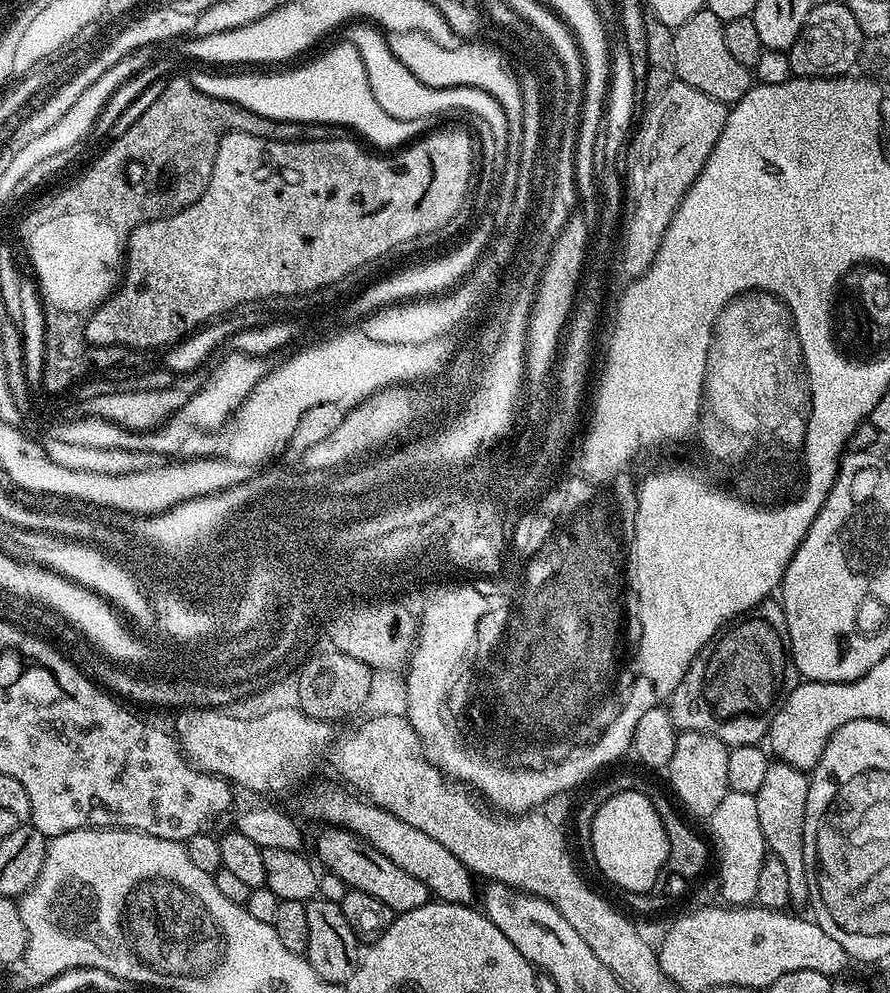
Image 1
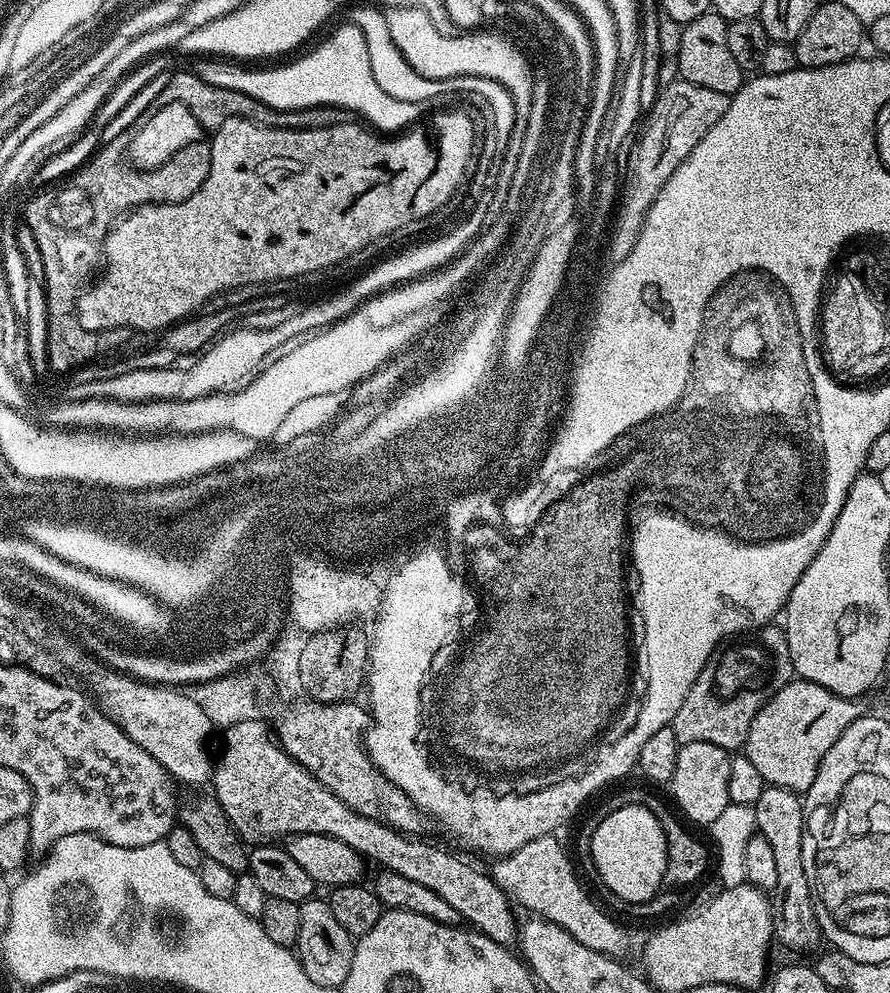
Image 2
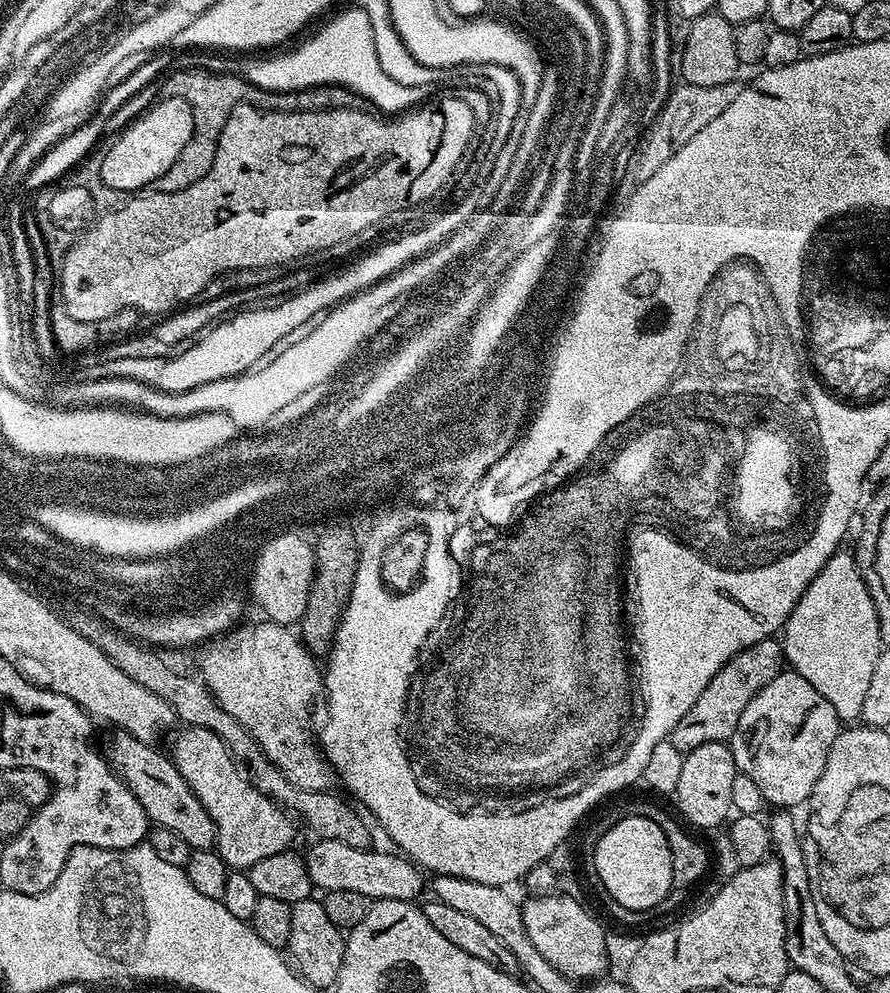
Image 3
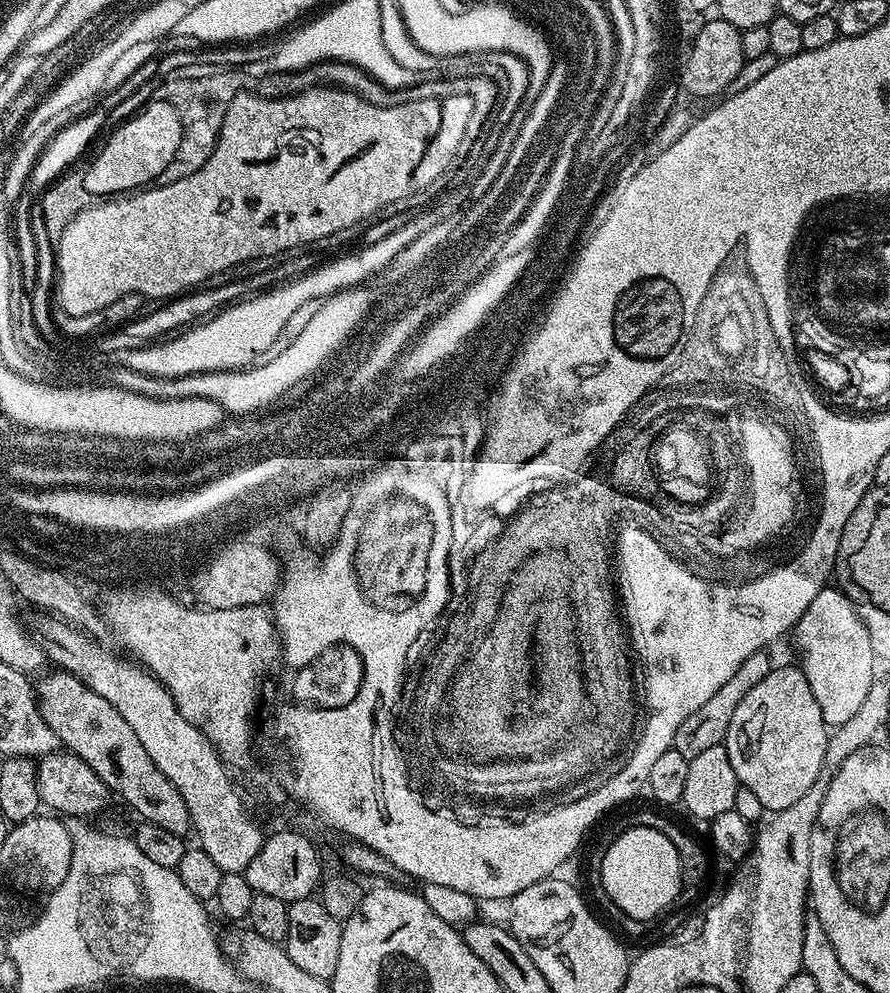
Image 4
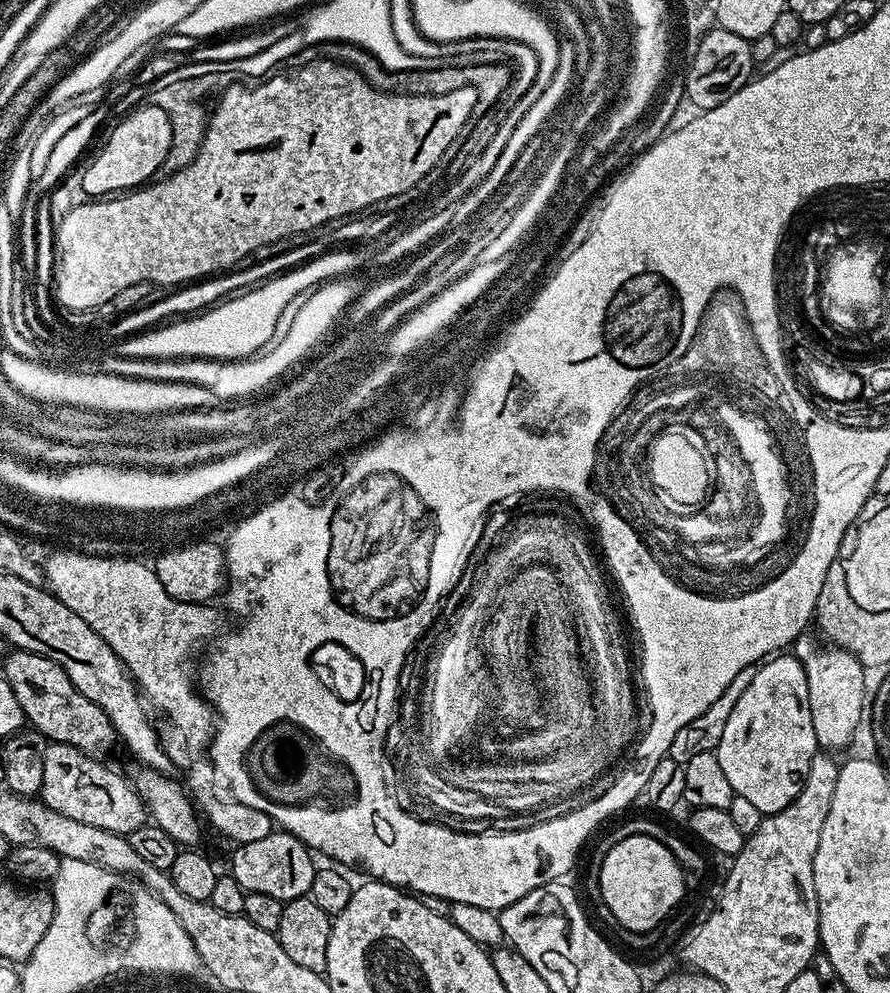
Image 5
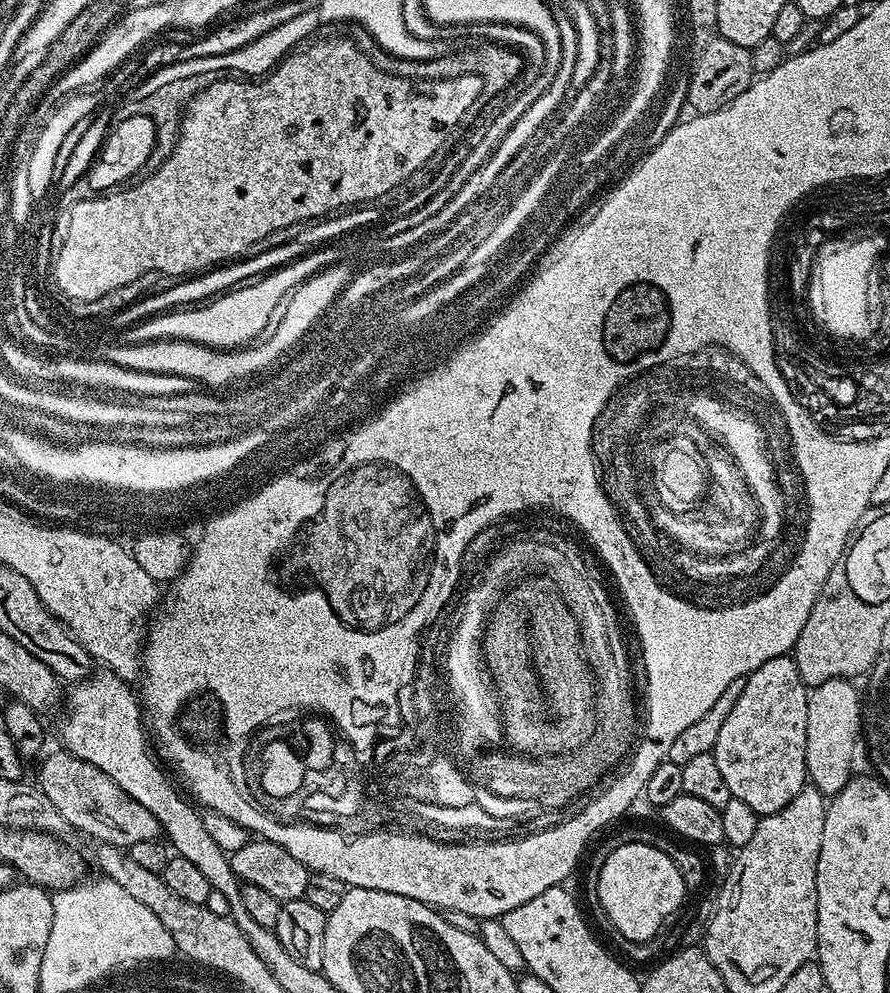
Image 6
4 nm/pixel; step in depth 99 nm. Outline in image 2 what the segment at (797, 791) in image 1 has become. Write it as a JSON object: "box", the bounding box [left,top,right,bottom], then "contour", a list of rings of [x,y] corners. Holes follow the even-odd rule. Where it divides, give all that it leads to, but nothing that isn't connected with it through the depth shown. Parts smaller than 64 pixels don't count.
{"box":[754,786,822,952],"contour":[[[766,786],[762,798],[754,805],[756,832],[774,850],[778,873],[778,886],[774,889],[774,936],[777,941],[790,946],[796,952],[819,949],[822,944],[820,923],[814,914],[814,902],[810,894],[810,882],[806,878],[806,866],[802,866],[802,838],[804,837],[804,802],[797,793],[785,788]]]}

